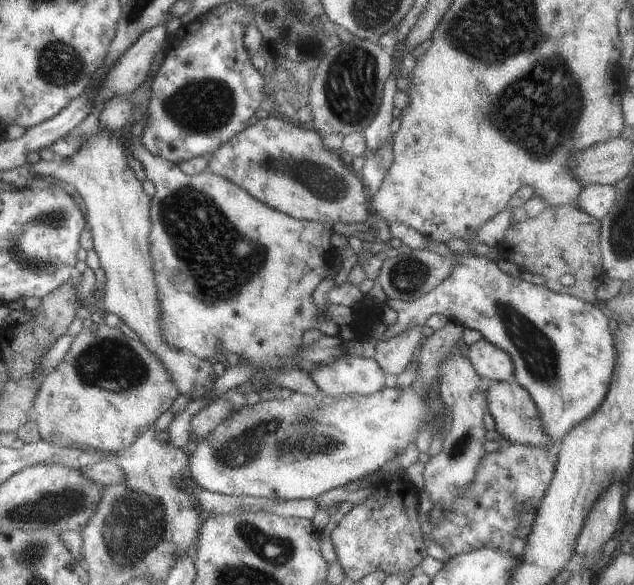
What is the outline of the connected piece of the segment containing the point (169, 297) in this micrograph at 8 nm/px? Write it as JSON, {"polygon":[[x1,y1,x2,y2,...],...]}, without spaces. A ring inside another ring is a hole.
{"polygon":[[143,115,133,121,131,139,133,157,141,161,147,181,155,185,149,207,151,231,147,245,153,261,153,281,159,305,157,333,161,343,173,351,193,355,201,361,209,357,223,357,227,353,243,355,253,363,265,361,267,369,263,369,251,381,261,381,273,377,275,373,297,367,299,361,291,363,291,359,295,349,301,345,301,333,315,325,317,315,311,293,329,275,339,255,329,241,333,235,331,227,327,223,303,221,271,209,217,175,185,175,177,165,155,157,141,147,141,119]]}

